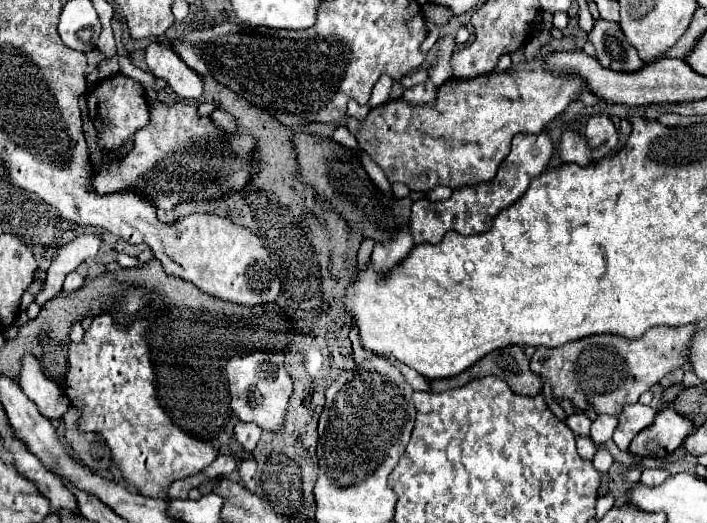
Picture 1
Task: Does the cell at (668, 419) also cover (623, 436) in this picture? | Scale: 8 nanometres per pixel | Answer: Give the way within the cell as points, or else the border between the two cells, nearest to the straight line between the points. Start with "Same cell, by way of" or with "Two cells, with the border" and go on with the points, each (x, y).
Two cells, with the border (629, 451), (629, 445), (632, 443), (632, 440), (654, 422), (658, 410)

